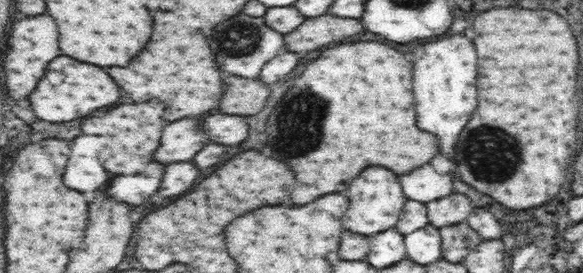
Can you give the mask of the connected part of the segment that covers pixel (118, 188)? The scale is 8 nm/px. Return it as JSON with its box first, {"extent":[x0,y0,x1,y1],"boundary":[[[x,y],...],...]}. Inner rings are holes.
{"extent":[107,162,163,206],"boundary":[[[151,162],[141,174],[137,176],[117,176],[109,188],[107,194],[121,204],[139,206],[143,204],[149,196],[157,192],[163,176],[163,164]]]}

